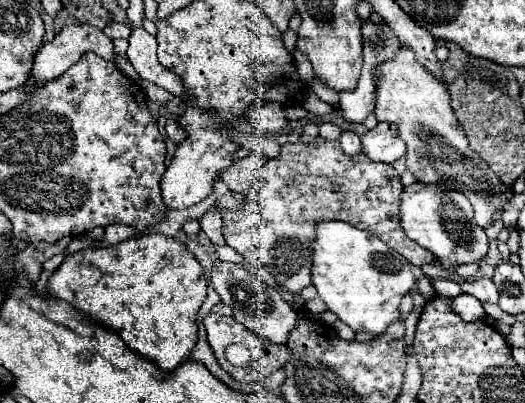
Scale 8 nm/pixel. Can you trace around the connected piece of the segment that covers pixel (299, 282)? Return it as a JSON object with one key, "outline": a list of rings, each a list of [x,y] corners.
{"outline":[[[321,136],[311,144],[285,144],[279,158],[269,160],[257,174],[253,188],[247,192],[245,204],[239,210],[223,214],[223,238],[235,248],[249,264],[257,268],[267,268],[275,282],[289,290],[297,300],[301,290],[311,284],[311,240],[315,236],[315,224],[323,220],[343,220],[353,224],[359,230],[365,230],[373,236],[379,236],[387,246],[397,250],[413,266],[423,266],[435,262],[435,256],[423,246],[415,244],[401,228],[399,222],[399,196],[403,192],[401,178],[393,164],[373,162],[367,156],[349,156],[341,150],[339,142],[327,142]]]}

